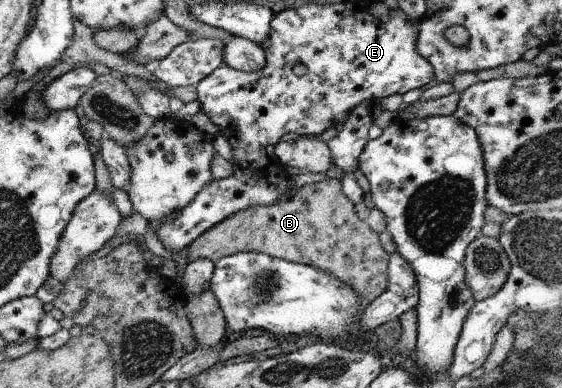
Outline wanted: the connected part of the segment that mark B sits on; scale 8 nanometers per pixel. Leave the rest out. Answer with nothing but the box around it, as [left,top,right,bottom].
[186,177,388,305]

